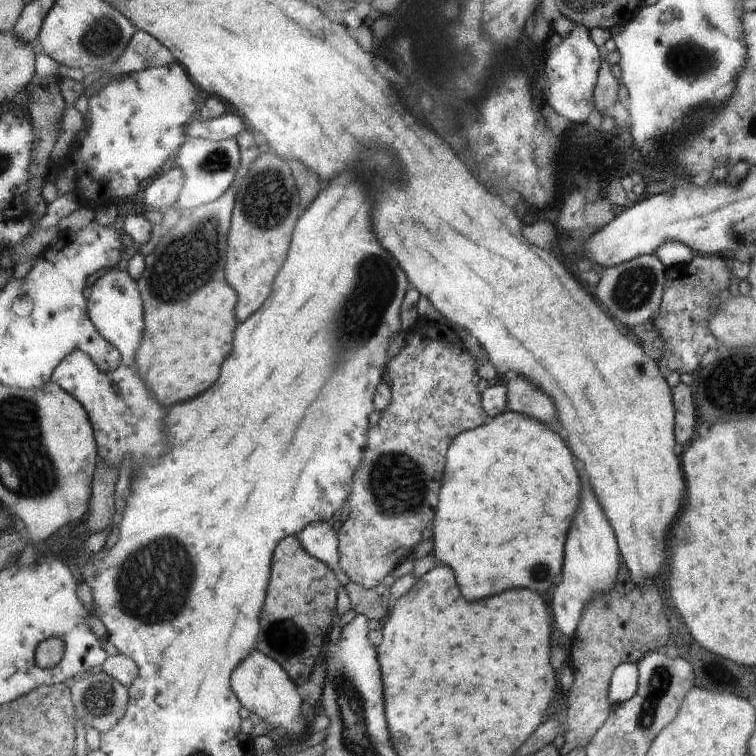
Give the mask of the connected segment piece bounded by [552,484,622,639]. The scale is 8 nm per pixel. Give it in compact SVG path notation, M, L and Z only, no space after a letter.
M583 484L581 508L575 524L567 538L566 559L563 565L563 582L556 585L552 594L552 608L555 612L555 624L561 628L563 635L570 639L576 635L582 616L592 601L602 593L614 590L619 571L622 570L622 555L614 528L599 506L599 500L589 484Z

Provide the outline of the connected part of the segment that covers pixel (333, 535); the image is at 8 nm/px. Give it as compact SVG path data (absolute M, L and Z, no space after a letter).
M317 521L306 526L297 538L302 542L303 548L311 553L311 556L335 568L335 574L343 584L349 584L352 580L342 569L340 563L338 530L331 523Z

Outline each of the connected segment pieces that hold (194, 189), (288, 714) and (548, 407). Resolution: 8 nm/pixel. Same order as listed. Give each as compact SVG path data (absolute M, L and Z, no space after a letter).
M189 138L175 156L175 165L181 167L186 174L185 184L176 206L181 211L187 211L215 202L230 189L237 176L239 164L241 164L241 148L236 139L215 142L202 138Z
M255 650L238 666L238 670L231 677L231 684L242 706L265 720L273 729L277 729L278 733L289 734L291 738L301 738L305 736L305 732L309 732L310 725L301 714L303 698L297 690L298 685L291 680L279 661Z
M511 375L508 384L508 411L523 413L537 420L543 420L549 424L557 424L555 420L555 404L553 400L543 394L539 388L535 388L531 382L527 382L521 376Z

